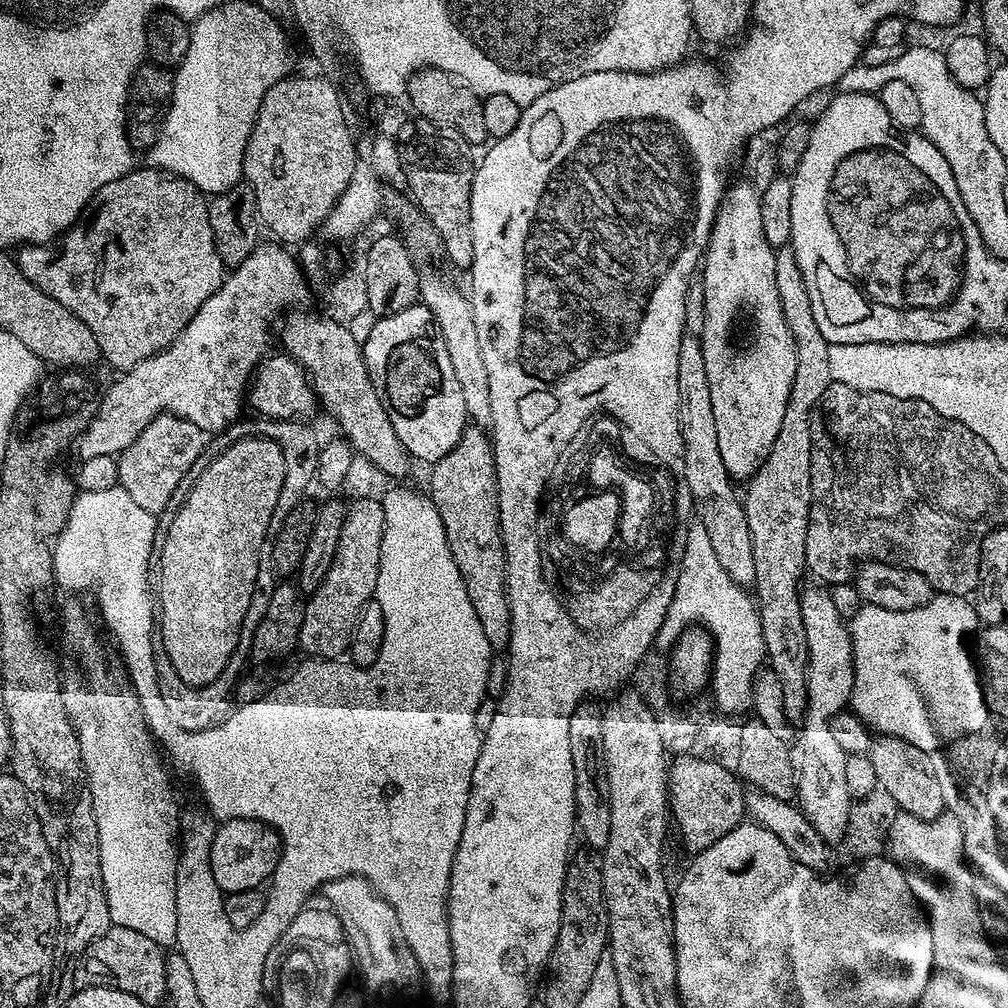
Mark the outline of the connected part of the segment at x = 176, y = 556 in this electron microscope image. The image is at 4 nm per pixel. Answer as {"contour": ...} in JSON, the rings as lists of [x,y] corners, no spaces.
{"contour":[[[263,435],[248,436],[245,440],[236,440],[225,452],[220,452],[204,469],[199,469],[200,477],[192,484],[192,489],[188,492],[188,497],[180,504],[180,509],[172,516],[172,521],[168,524],[168,533],[163,533],[162,543],[158,548],[158,566],[164,569],[166,574],[164,584],[165,590],[158,594],[158,624],[161,624],[158,644],[163,655],[168,657],[168,661],[178,670],[178,678],[182,678],[185,686],[197,688],[206,686],[226,670],[226,662],[237,655],[236,643],[240,637],[240,627],[242,618],[246,618],[246,610],[250,610],[250,598],[256,593],[256,579],[262,567],[260,561],[260,551],[265,551],[266,541],[270,536],[270,529],[273,527],[274,519],[277,515],[278,494],[282,494],[282,482],[286,479],[286,458],[282,458],[282,450],[273,440],[265,438]]]}

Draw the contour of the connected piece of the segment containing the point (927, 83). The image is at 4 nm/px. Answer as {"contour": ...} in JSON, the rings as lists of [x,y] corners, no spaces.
{"contour":[[[905,47],[899,53],[901,56],[897,60],[889,62],[888,68],[881,70],[878,78],[879,83],[885,84],[891,80],[901,80],[906,82],[906,86],[914,86],[914,94],[918,94],[918,102],[922,106],[920,128],[923,135],[927,136],[934,146],[938,146],[942,158],[946,158],[946,162],[952,164],[954,182],[964,184],[964,190],[970,190],[970,192],[962,194],[962,198],[974,198],[972,202],[980,202],[978,208],[972,208],[968,212],[970,218],[980,216],[980,208],[984,208],[988,212],[988,144],[990,143],[990,134],[986,130],[984,101],[975,91],[963,88],[954,80],[950,70],[947,69],[943,51],[935,52],[932,48],[907,48]]]}

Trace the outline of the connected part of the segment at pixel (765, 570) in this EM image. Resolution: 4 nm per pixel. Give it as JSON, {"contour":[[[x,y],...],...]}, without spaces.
{"contour":[[[790,246],[775,249],[775,254],[774,283],[778,285],[782,314],[790,326],[790,334],[794,340],[796,369],[794,382],[790,386],[790,398],[786,402],[786,418],[782,418],[782,430],[778,430],[778,438],[774,438],[774,444],[760,463],[760,469],[747,481],[748,493],[743,493],[742,501],[746,523],[750,528],[750,541],[756,564],[754,599],[757,608],[760,609],[766,660],[782,684],[786,720],[800,722],[803,721],[804,712],[808,708],[808,647],[800,609],[802,591],[800,575],[805,575],[806,572],[804,547],[812,514],[812,437],[814,435],[812,412],[814,416],[821,398],[826,394],[828,385],[833,383],[833,379],[830,374],[829,342],[822,334],[822,330],[818,330],[818,322],[814,322],[814,306],[810,306],[810,290],[806,290],[806,278],[798,266],[798,258]]]}

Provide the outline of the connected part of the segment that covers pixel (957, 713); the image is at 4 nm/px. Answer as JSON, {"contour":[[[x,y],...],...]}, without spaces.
{"contour":[[[936,594],[926,603],[910,610],[886,610],[882,606],[864,604],[850,617],[854,666],[851,711],[869,729],[904,739],[929,753],[941,747],[940,740],[951,742],[968,733],[987,729],[990,713],[984,701],[984,691],[980,688],[973,653],[969,645],[968,648],[964,645],[964,639],[968,635],[969,639],[977,628],[973,601],[962,596]]]}

